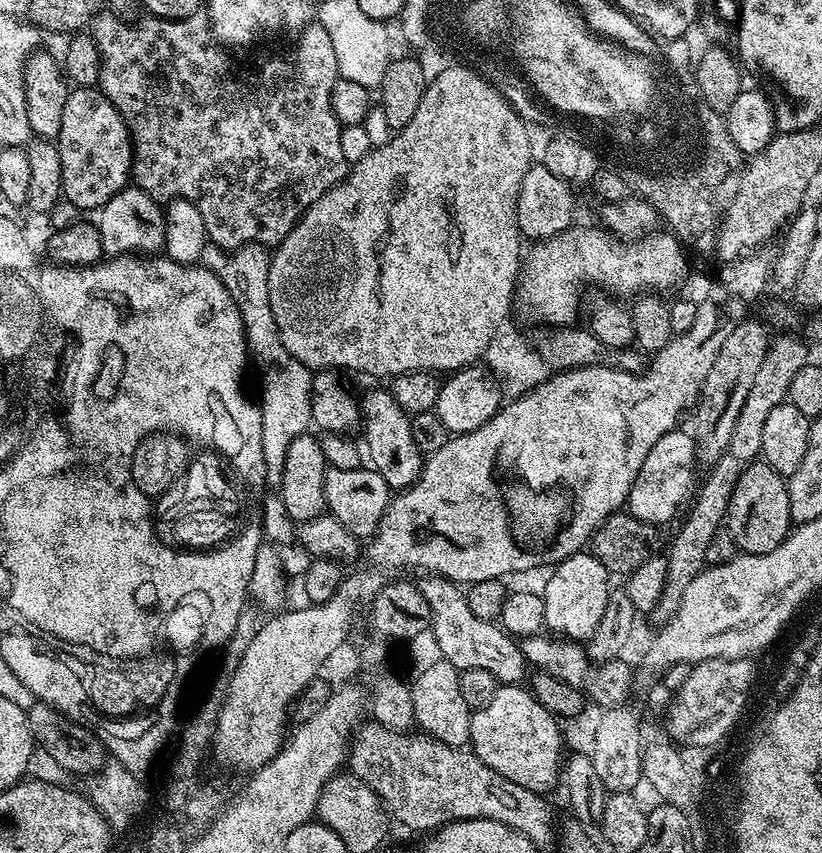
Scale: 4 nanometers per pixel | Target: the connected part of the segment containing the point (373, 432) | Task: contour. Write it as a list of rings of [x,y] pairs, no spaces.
[[[387,387],[376,388],[373,392],[366,393],[364,400],[362,396],[359,401],[359,405],[362,432],[364,428],[362,448],[372,471],[382,474],[389,490],[411,488],[420,476],[420,469],[424,467],[425,457],[414,446],[413,435],[410,434],[409,417],[394,402],[392,393]]]

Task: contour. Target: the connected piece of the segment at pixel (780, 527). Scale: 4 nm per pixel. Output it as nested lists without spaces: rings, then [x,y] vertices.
[[[762,460],[749,464],[730,498],[726,527],[737,547],[747,555],[769,553],[780,545],[791,531],[787,481]]]

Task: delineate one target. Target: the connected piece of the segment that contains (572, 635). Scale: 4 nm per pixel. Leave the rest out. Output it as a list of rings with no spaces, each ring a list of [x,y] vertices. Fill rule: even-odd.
[[[581,550],[551,569],[552,577],[542,587],[547,631],[577,642],[587,641],[602,619],[610,591],[610,574],[591,551]]]

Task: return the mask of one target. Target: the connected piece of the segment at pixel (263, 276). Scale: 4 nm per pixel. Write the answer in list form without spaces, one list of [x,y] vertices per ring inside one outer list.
[[[211,242],[204,245],[202,254],[199,258],[199,263],[203,267],[208,268],[214,273],[216,277],[222,282],[222,286],[226,286],[226,290],[234,298],[234,302],[238,306],[240,311],[240,317],[244,323],[244,338],[246,341],[247,351],[250,353],[250,360],[256,363],[256,368],[260,371],[260,396],[258,395],[258,407],[260,409],[260,418],[262,424],[262,462],[266,462],[266,474],[264,475],[264,484],[269,489],[279,489],[280,483],[282,482],[282,466],[285,465],[286,450],[290,450],[290,442],[294,442],[294,438],[305,435],[309,431],[310,425],[312,424],[312,378],[314,375],[313,369],[307,368],[302,362],[298,362],[298,358],[294,358],[290,354],[290,350],[286,350],[286,346],[282,346],[282,338],[278,334],[276,329],[276,323],[274,322],[274,314],[270,314],[270,298],[268,297],[268,261],[270,259],[270,252],[267,247],[263,244],[247,244],[241,248],[233,248],[231,250],[225,250],[220,248],[218,245]]]

